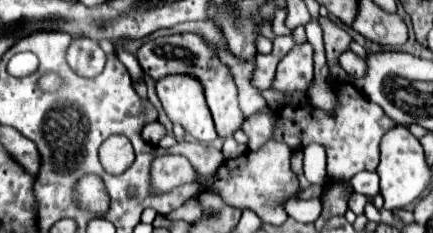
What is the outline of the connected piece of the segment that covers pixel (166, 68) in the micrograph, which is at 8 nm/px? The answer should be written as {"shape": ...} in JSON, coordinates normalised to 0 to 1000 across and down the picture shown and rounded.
{"shape":[[[434,137],[434,146],[370,155],[370,163],[351,172],[351,180],[337,180],[319,215],[314,249],[319,249],[328,300],[337,318],[346,318],[356,343],[370,343],[370,335],[393,326],[393,318],[434,318],[434,326],[448,326],[467,361],[476,446],[480,446],[480,464],[490,481],[490,506],[494,506],[494,532],[499,532],[499,567],[517,601],[517,627],[513,627],[517,687],[550,678],[550,670],[559,670],[559,652],[573,644],[568,627],[559,627],[559,618],[550,618],[540,601],[540,575],[550,558],[559,558],[559,532],[568,524],[568,498],[564,498],[564,481],[550,455],[550,386],[545,386],[536,309],[508,258],[503,223],[490,215],[457,146],[439,146]]]}

